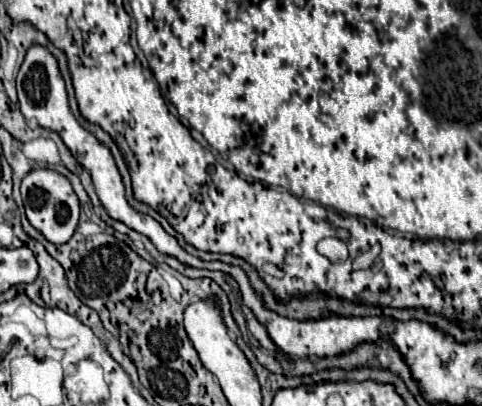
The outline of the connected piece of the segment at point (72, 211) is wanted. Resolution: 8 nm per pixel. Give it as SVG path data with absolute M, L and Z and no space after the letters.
M33 169L23 177L21 197L29 223L51 243L67 243L71 239L79 221L79 199L67 177L51 169Z

